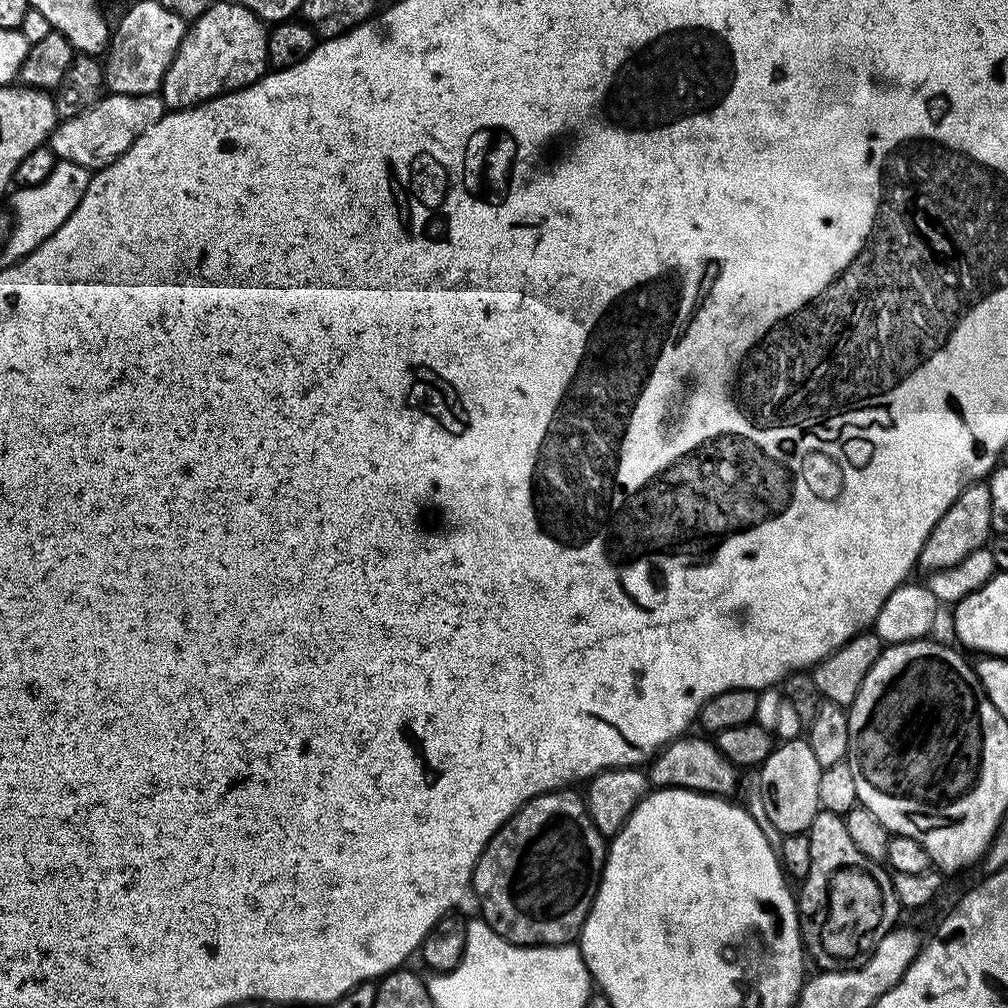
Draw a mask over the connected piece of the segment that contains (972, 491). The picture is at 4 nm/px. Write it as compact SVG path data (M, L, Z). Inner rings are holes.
M984 482L971 484L970 487L962 490L962 494L958 494L958 498L954 498L950 510L946 510L946 514L942 514L942 518L938 518L934 530L930 530L920 551L919 567L921 569L924 567L925 573L931 574L938 570L946 570L950 566L958 566L958 562L962 562L962 558L974 554L974 550L985 547L992 535L988 485Z

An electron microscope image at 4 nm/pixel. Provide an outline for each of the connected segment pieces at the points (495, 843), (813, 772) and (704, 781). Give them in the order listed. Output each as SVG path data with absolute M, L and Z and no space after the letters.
M557 790L536 796L530 802L526 802L510 817L494 834L492 841L484 847L484 852L472 872L471 891L476 892L480 899L479 915L491 926L503 940L512 944L518 944L526 948L539 948L541 946L568 946L579 937L580 930L584 926L592 903L596 897L596 891L600 888L600 876L604 873L604 861L606 859L606 838L594 826L594 822L588 817L588 806L583 799L575 796L572 790Z
M807 739L777 743L758 768L760 800L764 803L763 819L768 819L784 836L807 833L816 815L822 811L818 798L821 771L818 758L814 758L814 750L810 750Z
M685 734L679 740L673 740L671 744L666 744L657 751L646 772L649 785L656 790L689 788L691 792L707 792L709 796L731 797L731 792L736 788L737 766L719 751L711 739L703 735L692 735Z

